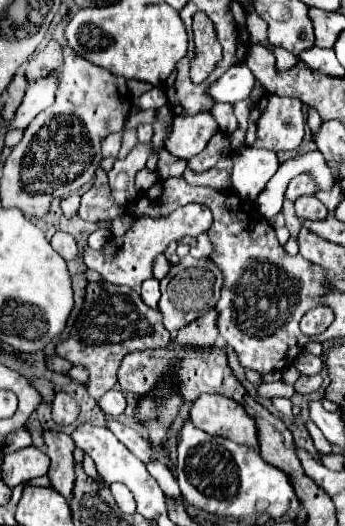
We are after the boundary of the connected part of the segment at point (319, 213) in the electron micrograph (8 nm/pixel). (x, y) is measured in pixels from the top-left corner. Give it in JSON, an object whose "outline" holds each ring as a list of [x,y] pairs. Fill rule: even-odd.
{"outline":[[[312,195],[310,197],[300,197],[294,205],[296,205],[296,217],[298,219],[304,219],[304,221],[322,221],[322,219],[328,217],[328,209],[318,199],[314,199]]]}

